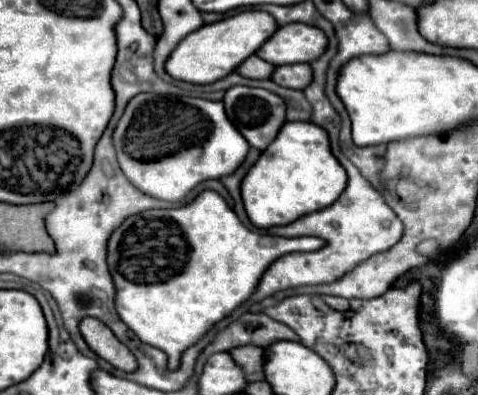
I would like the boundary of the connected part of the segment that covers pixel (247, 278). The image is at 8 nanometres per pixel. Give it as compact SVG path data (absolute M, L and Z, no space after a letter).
M203 191L193 203L179 209L151 209L133 215L113 231L107 245L107 263L117 289L115 307L121 321L147 345L169 355L169 369L177 371L183 351L205 337L221 319L235 311L255 293L259 275L267 271L279 255L291 251L319 251L325 241L319 237L275 237L249 231L215 191Z

